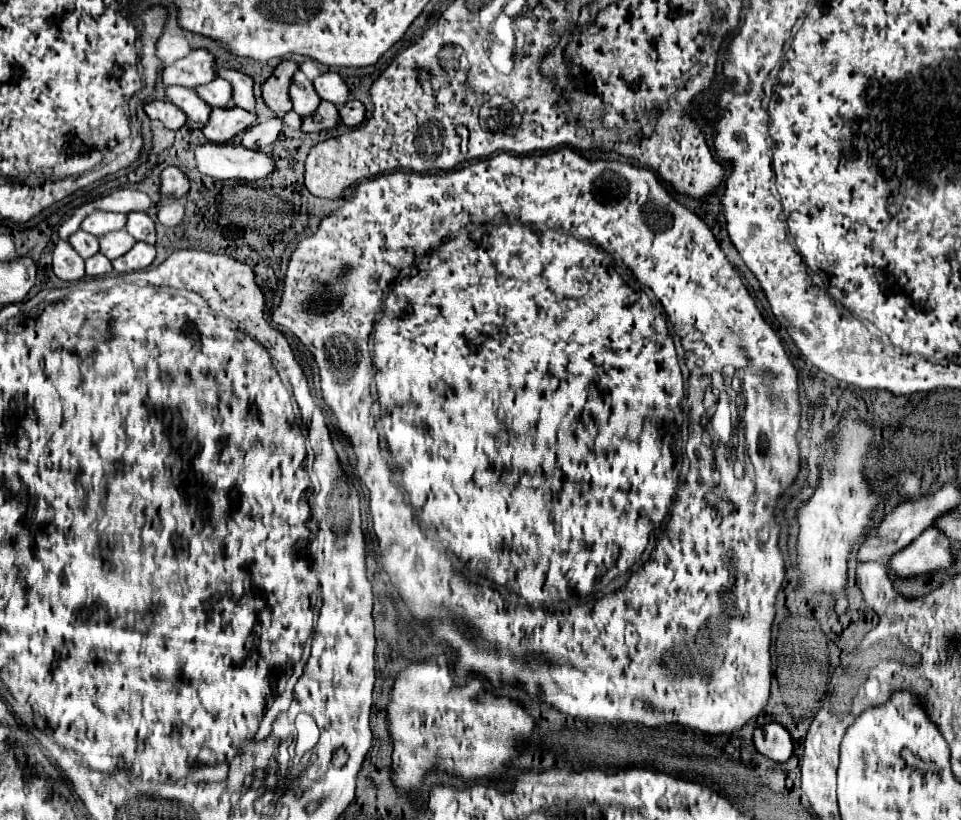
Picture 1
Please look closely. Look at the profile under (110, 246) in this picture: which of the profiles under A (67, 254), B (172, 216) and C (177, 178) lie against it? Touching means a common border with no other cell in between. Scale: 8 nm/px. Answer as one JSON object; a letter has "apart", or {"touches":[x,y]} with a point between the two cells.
{"A":"apart","B":"apart","C":"apart"}

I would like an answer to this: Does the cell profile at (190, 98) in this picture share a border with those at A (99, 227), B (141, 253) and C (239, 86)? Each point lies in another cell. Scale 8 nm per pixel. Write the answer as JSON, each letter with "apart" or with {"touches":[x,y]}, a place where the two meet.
{"A":"apart","B":"apart","C":"apart"}

